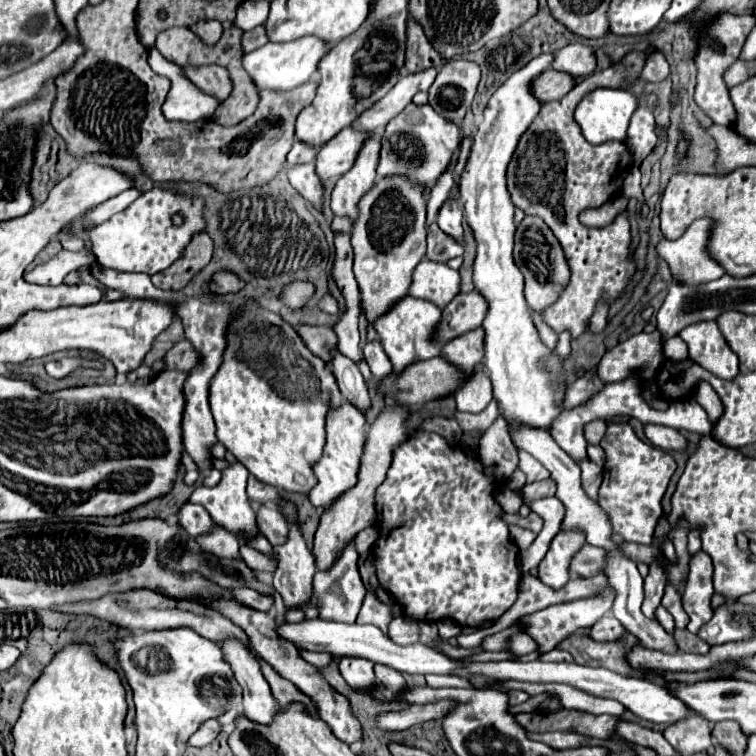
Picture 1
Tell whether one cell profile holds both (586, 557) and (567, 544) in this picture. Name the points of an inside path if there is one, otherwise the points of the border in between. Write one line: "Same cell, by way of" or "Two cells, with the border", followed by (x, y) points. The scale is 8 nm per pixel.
Two cells, with the border (572, 577), (570, 575), (570, 565), (572, 557), (574, 556), (574, 553), (578, 552), (578, 549), (581, 549), (587, 543)

